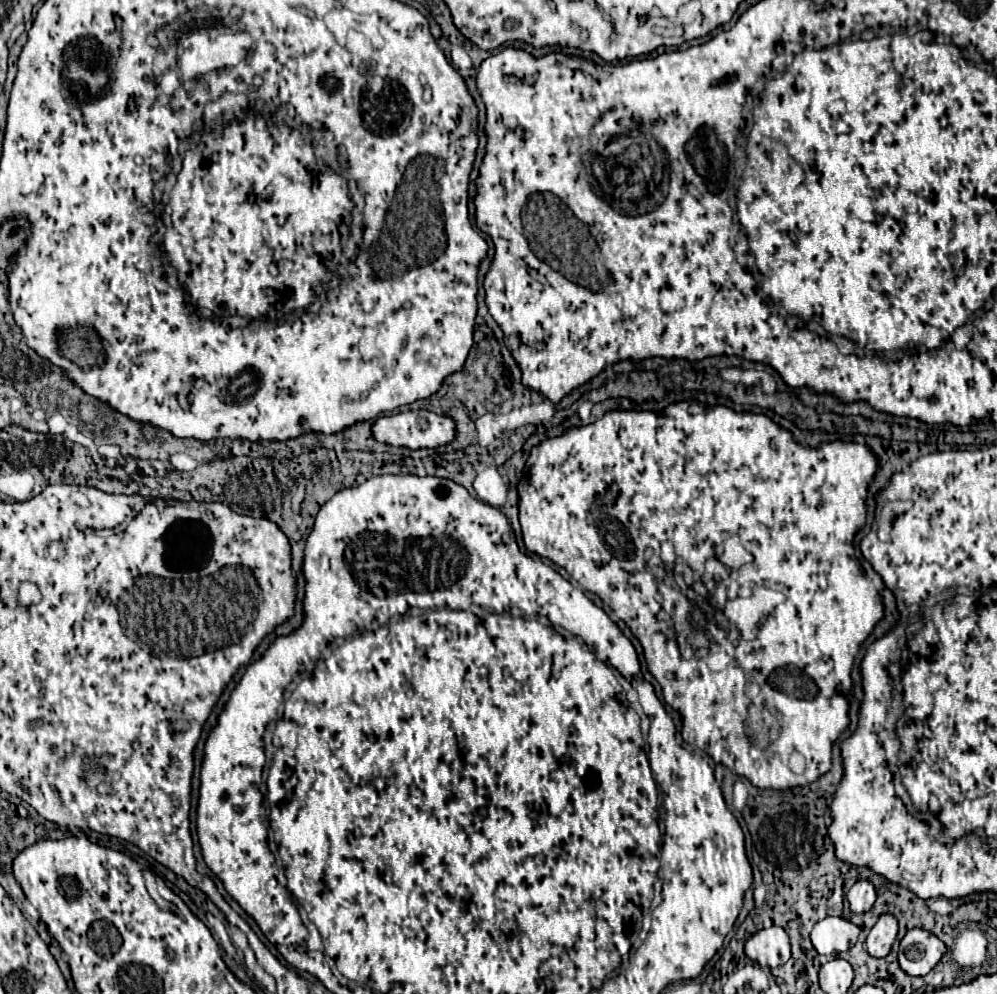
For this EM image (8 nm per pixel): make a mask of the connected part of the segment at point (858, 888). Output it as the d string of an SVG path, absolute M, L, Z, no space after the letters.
M859 880L853 884L853 888L847 892L847 900L849 900L849 906L851 906L851 912L855 914L865 914L873 908L875 904L875 888L871 882L867 880Z

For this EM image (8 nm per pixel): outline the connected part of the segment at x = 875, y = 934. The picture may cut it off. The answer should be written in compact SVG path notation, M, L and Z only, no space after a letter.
M883 914L867 936L865 948L873 958L885 958L891 952L891 946L897 938L897 920L895 916Z

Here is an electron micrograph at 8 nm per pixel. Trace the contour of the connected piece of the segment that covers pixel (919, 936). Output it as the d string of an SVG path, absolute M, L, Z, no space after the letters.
M913 928L899 946L899 964L909 976L927 976L945 956L945 944L931 932Z

